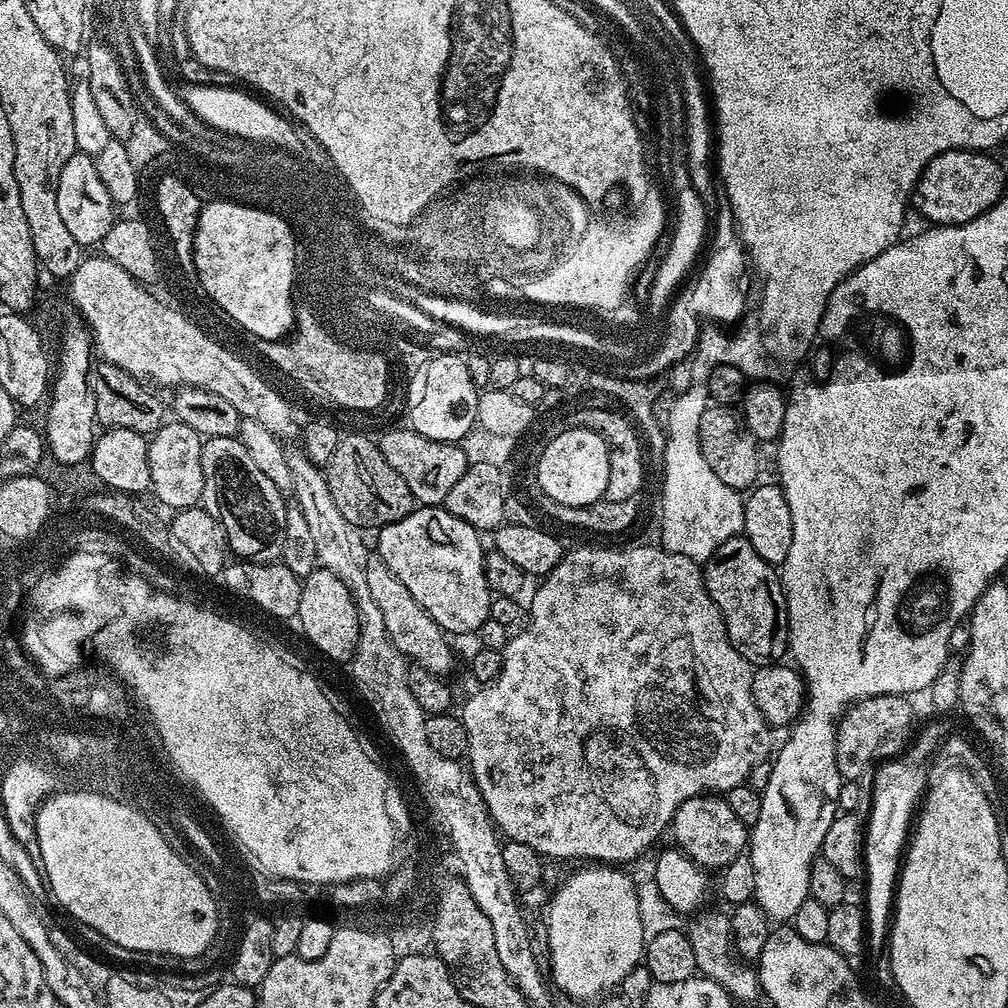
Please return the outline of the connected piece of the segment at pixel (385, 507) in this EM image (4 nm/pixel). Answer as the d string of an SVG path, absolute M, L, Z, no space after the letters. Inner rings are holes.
M348 439L328 461L326 475L334 505L349 526L357 524L360 528L379 530L406 518L413 510L410 486L406 486L402 474L398 474L398 470L394 470L394 466L382 458L379 444Z

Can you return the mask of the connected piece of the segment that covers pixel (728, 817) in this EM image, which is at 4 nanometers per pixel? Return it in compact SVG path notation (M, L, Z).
M705 794L695 796L674 814L670 825L670 836L674 839L675 847L689 856L692 861L705 870L723 870L739 856L745 855L750 844L750 829L738 822L734 810L730 810L727 799L720 794Z

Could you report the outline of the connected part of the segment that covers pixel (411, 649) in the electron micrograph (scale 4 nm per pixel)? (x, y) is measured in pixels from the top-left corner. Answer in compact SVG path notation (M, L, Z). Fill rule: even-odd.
M372 554L368 565L363 565L366 583L369 586L370 598L374 598L378 610L382 610L382 622L386 622L386 634L390 634L390 642L404 653L405 657L411 658L417 665L437 674L448 674L452 668L452 648L447 644L444 629L414 602L414 594L402 586L402 581L396 577L386 566L384 559L378 554Z

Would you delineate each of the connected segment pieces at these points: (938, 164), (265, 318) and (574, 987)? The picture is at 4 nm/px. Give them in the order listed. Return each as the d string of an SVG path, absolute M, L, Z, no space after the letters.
M959 148L938 154L926 166L916 183L914 208L932 226L965 224L990 210L1004 195L1004 168L992 154Z
M214 206L204 211L204 215L198 218L198 226L194 234L194 246L192 247L192 264L199 280L199 286L204 289L205 294L222 308L250 335L266 340L277 340L287 337L293 331L294 321L292 318L292 280L288 272L292 272L292 240L288 240L288 228L276 220L276 216L264 216L264 212L248 212L248 208L232 208L231 206Z
M594 864L572 875L556 892L546 914L551 944L552 980L563 993L588 1002L617 989L630 970L639 967L646 947L637 900L637 885L614 866Z

